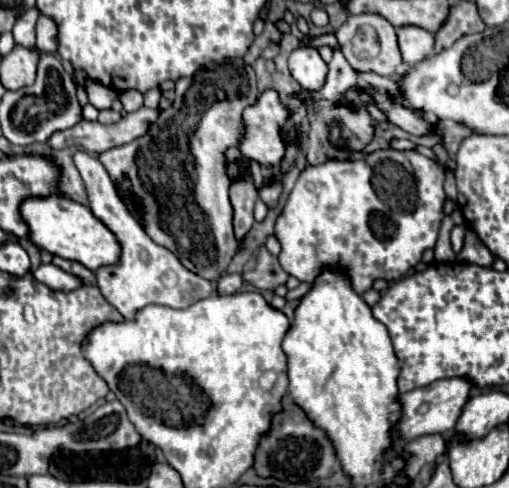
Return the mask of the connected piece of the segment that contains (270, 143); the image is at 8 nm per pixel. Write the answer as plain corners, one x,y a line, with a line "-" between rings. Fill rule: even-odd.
264,89
262,95
252,105
248,105
244,109
244,113
242,113
244,135
238,141
238,149
240,149
240,155
242,155
244,161
228,161
226,163
226,175
230,177
230,181
236,181
240,175
248,173
250,171
250,161
256,161
260,167
268,167
268,169
278,171
280,161
286,155
286,147
288,145
298,147
300,141
302,141
302,135
304,135
304,127
296,125
296,137
290,143
284,143
282,129
286,125
286,119
290,119
290,115
292,113
284,107
284,103
280,101
280,95
278,95
276,89

